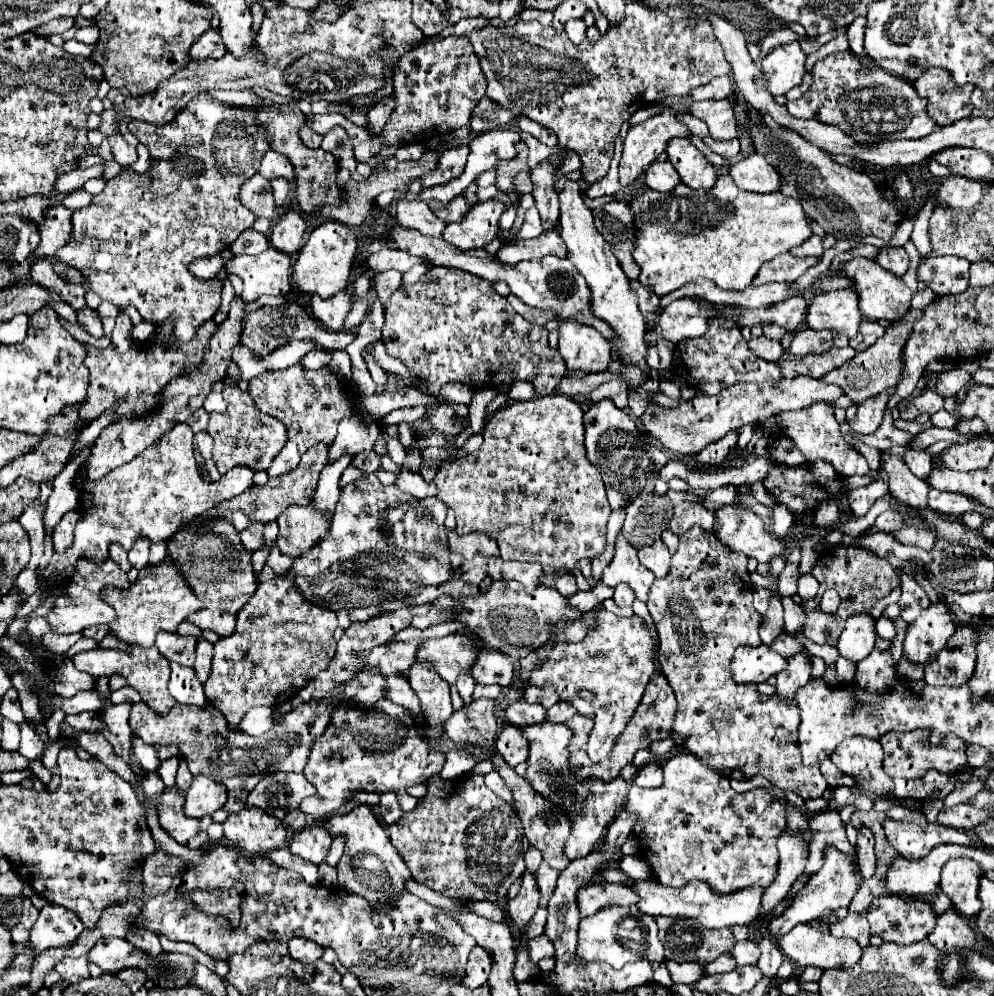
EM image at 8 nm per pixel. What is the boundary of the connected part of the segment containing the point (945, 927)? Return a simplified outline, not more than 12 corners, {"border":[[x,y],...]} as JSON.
{"border":[[948,909],[928,941],[946,953],[974,947],[972,923]]}

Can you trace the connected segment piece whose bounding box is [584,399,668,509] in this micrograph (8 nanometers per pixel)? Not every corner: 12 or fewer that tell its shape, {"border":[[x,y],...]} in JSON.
{"border":[[604,399],[584,415],[588,461],[612,509],[646,493],[668,457]]}

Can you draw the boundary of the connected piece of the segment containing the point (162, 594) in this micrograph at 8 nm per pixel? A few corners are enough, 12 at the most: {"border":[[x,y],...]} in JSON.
{"border":[[170,559],[106,585],[110,633],[152,647],[204,607]]}

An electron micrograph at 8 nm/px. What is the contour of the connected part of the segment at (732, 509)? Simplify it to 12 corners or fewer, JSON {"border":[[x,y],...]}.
{"border":[[744,505],[714,511],[714,537],[758,563],[786,545]]}

